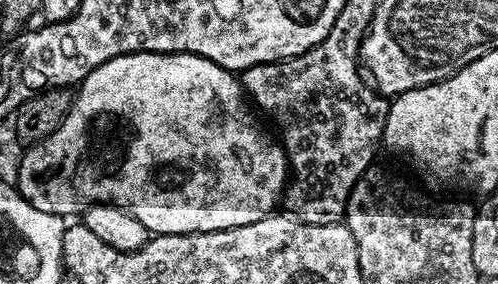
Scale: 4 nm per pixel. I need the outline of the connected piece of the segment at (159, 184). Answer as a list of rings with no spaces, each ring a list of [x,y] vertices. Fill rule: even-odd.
[[[122,53],[119,57],[114,57],[105,63],[101,63],[101,67],[94,69],[94,71],[81,82],[71,102],[69,115],[65,115],[61,127],[57,127],[57,131],[53,131],[53,135],[49,135],[44,141],[40,141],[26,150],[27,154],[19,161],[19,181],[17,180],[19,196],[26,199],[33,207],[37,207],[37,211],[49,211],[64,219],[70,218],[70,213],[75,213],[75,215],[82,214],[83,210],[89,205],[116,205],[125,211],[129,211],[129,215],[133,215],[133,219],[141,219],[141,223],[145,223],[148,234],[151,235],[158,235],[161,233],[212,233],[213,231],[221,231],[222,229],[245,227],[245,223],[257,223],[257,219],[268,216],[274,210],[272,208],[278,197],[280,200],[281,194],[284,192],[289,179],[289,166],[286,153],[282,146],[276,142],[274,144],[257,126],[255,126],[254,116],[256,117],[256,114],[249,108],[249,101],[244,94],[240,78],[230,69],[223,69],[217,63],[213,63],[209,59],[198,57],[192,53]]]

